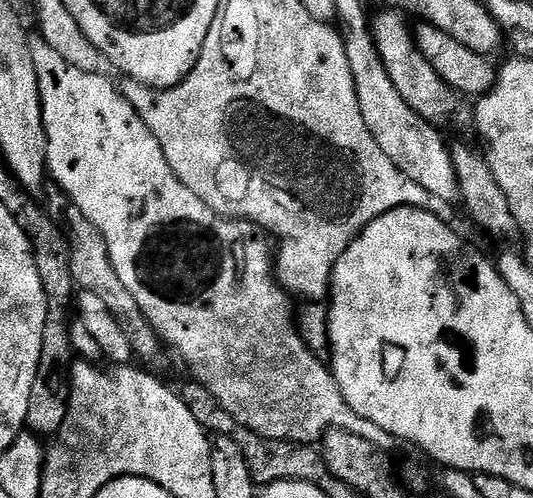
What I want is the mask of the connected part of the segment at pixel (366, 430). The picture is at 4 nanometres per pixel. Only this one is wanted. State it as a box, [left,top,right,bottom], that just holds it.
[29,34,395,449]

